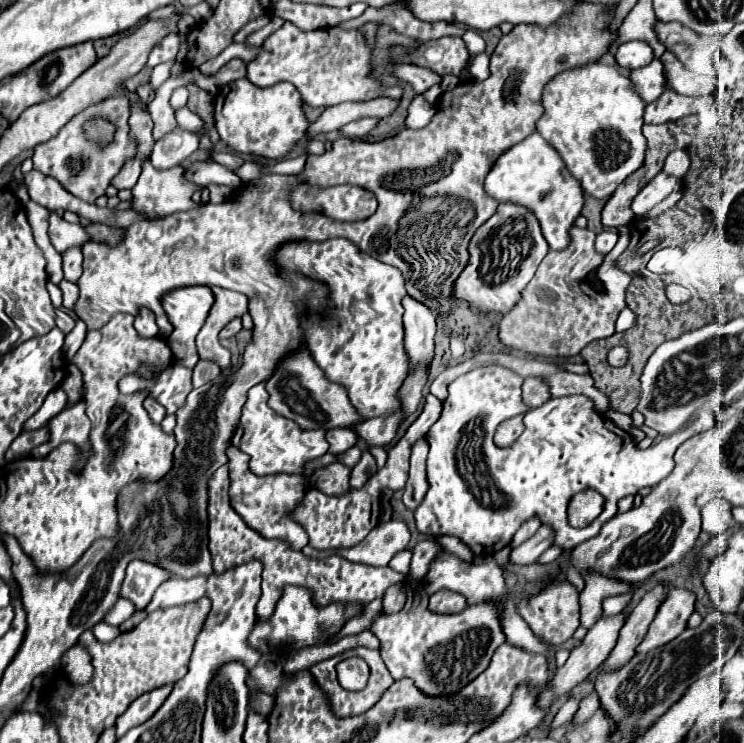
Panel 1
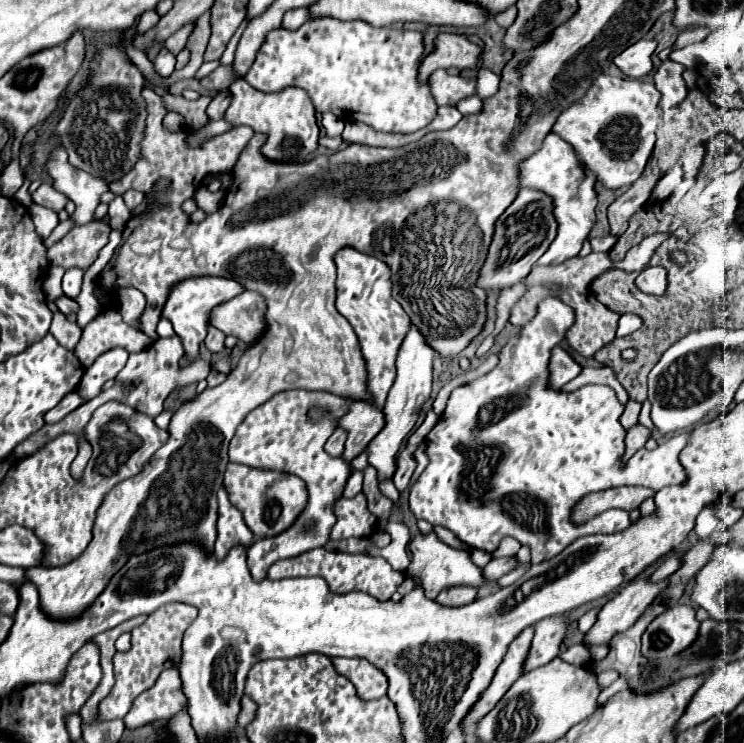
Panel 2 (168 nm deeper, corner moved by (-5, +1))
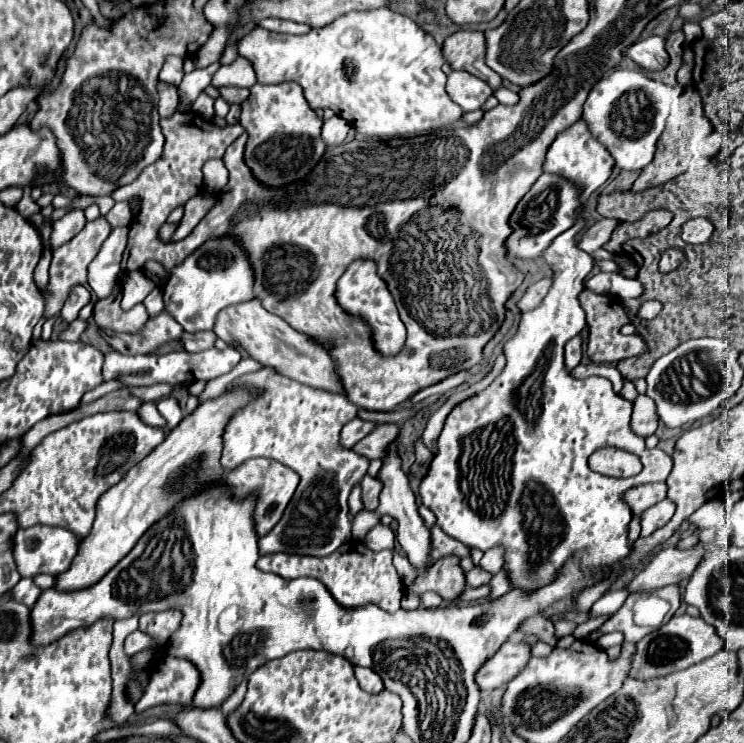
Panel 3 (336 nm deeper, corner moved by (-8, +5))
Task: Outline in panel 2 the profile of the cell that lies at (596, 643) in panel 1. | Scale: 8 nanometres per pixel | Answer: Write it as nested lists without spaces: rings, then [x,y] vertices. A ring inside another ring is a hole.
[[[634,579],[628,583],[598,611],[596,623],[584,635],[586,649],[592,649],[596,645],[610,645],[610,639],[614,639],[614,635],[628,631],[664,587],[666,581],[654,585],[648,579]]]

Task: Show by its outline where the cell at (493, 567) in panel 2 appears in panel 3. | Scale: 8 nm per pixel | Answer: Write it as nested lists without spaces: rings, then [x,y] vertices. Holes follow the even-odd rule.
[[[473,567],[469,573],[465,573],[465,581],[467,581],[467,587],[481,587],[481,585],[487,585],[491,579],[491,575],[479,567]]]

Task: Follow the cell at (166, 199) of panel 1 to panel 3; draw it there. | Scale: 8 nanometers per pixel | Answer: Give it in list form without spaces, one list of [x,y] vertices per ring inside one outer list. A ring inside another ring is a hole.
[[[215,159],[215,161],[209,161],[205,163],[203,167],[203,183],[205,183],[205,191],[209,193],[219,193],[225,185],[227,185],[227,179],[229,179],[229,171],[225,169],[223,161]]]

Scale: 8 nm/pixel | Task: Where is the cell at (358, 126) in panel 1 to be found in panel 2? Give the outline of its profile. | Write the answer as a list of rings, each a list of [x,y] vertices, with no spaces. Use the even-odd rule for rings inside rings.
[[[314,19],[296,31],[284,27],[270,31],[244,79],[264,93],[282,91],[284,87],[302,87],[318,113],[330,111],[342,121],[362,121],[382,133],[414,133],[426,127],[436,117],[438,109],[428,85],[418,83],[422,49],[422,35],[416,31],[404,33],[388,27],[372,27],[364,21]]]

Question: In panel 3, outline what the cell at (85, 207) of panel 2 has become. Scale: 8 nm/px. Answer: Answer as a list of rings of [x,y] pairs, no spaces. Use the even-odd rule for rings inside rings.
[[[71,211],[63,219],[55,221],[53,233],[51,233],[51,249],[57,249],[65,245],[69,239],[73,239],[85,225],[83,211]]]

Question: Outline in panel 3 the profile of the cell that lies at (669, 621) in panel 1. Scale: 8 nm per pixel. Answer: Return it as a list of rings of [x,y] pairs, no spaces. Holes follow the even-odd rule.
[[[673,615],[669,623],[659,627],[657,631],[645,635],[637,643],[637,653],[633,657],[633,667],[631,667],[631,677],[635,679],[651,679],[651,677],[663,677],[673,671],[687,669],[689,665],[695,665],[717,651],[723,649],[721,637],[715,633],[711,625],[707,625],[701,617],[691,617],[691,615]]]

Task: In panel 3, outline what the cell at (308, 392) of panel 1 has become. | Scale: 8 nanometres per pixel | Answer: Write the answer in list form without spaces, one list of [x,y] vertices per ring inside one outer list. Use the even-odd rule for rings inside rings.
[[[395,423],[391,425],[377,425],[365,439],[361,439],[353,451],[367,457],[367,459],[385,459],[389,445],[397,439],[399,427]]]

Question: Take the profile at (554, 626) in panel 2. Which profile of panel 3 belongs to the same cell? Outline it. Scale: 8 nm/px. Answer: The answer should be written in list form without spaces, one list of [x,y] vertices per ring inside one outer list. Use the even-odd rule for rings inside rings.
[[[523,641],[503,643],[497,655],[493,655],[493,659],[487,659],[481,671],[477,671],[477,687],[481,687],[481,691],[491,691],[507,685],[527,665],[531,657],[529,649],[531,647]]]

